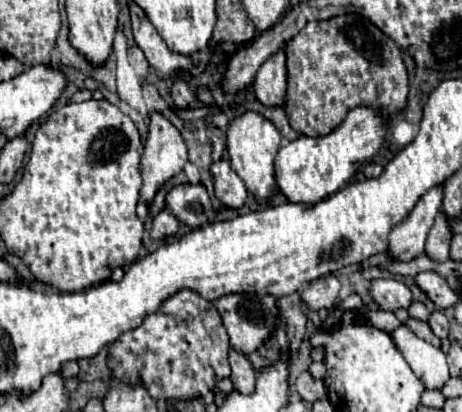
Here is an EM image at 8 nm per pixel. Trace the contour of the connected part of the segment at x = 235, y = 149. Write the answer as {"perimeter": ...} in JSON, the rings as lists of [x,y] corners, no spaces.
{"perimeter":[[[245,112],[241,116],[237,116],[231,124],[229,124],[229,132],[227,132],[227,154],[229,154],[229,162],[231,168],[239,174],[239,178],[245,182],[247,192],[251,192],[255,196],[257,202],[267,202],[275,190],[275,168],[273,168],[273,160],[275,154],[281,146],[281,134],[277,132],[277,128],[263,118],[257,112]]]}

